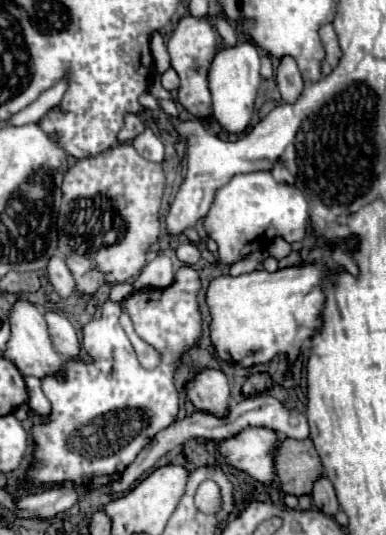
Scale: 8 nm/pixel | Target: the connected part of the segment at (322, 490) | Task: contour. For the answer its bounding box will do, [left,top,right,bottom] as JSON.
[313,475,339,517]

